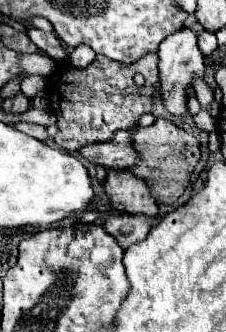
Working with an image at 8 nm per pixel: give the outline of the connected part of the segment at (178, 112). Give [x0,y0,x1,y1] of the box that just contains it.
[159,28,205,124]

